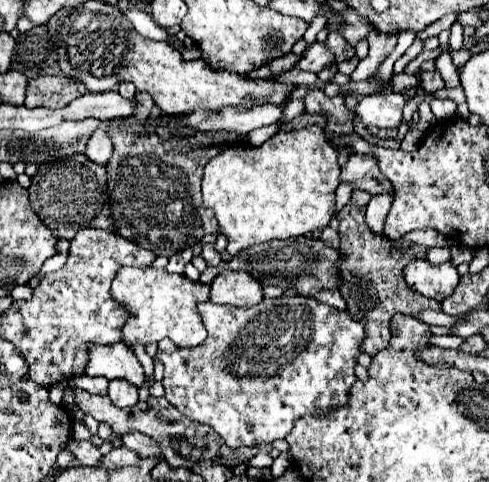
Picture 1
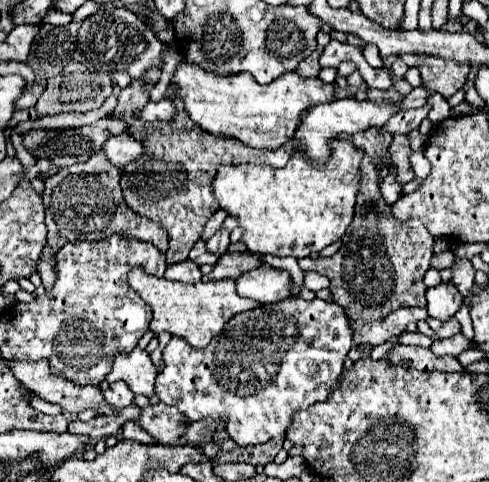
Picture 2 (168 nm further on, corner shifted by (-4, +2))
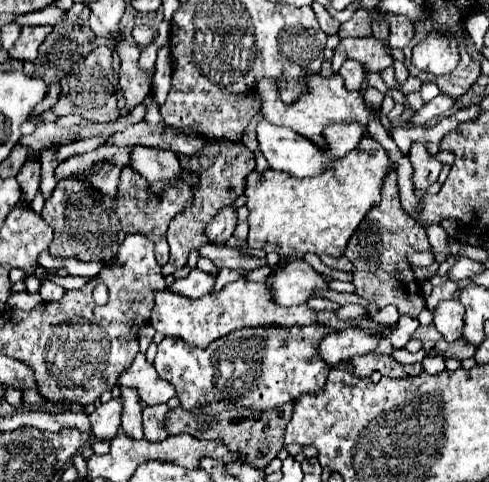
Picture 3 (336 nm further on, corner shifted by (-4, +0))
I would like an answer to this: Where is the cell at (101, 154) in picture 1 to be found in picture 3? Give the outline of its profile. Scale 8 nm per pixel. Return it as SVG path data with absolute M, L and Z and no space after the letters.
M135 146L133 148L133 160L129 164L133 170L137 170L145 180L185 180L191 188L199 184L199 176L195 172L189 172L181 166L179 156L175 152L167 152L161 148L147 148L147 146Z

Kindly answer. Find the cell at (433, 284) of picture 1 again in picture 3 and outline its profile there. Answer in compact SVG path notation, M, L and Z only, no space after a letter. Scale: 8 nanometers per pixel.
M445 300L433 310L433 324L443 334L445 342L455 342L463 338L463 312L459 300Z

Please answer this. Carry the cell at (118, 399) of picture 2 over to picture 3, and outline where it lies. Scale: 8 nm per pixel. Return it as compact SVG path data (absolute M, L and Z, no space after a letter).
M119 398L109 400L107 404L99 404L93 414L89 414L91 432L99 440L111 440L121 426L121 402Z

